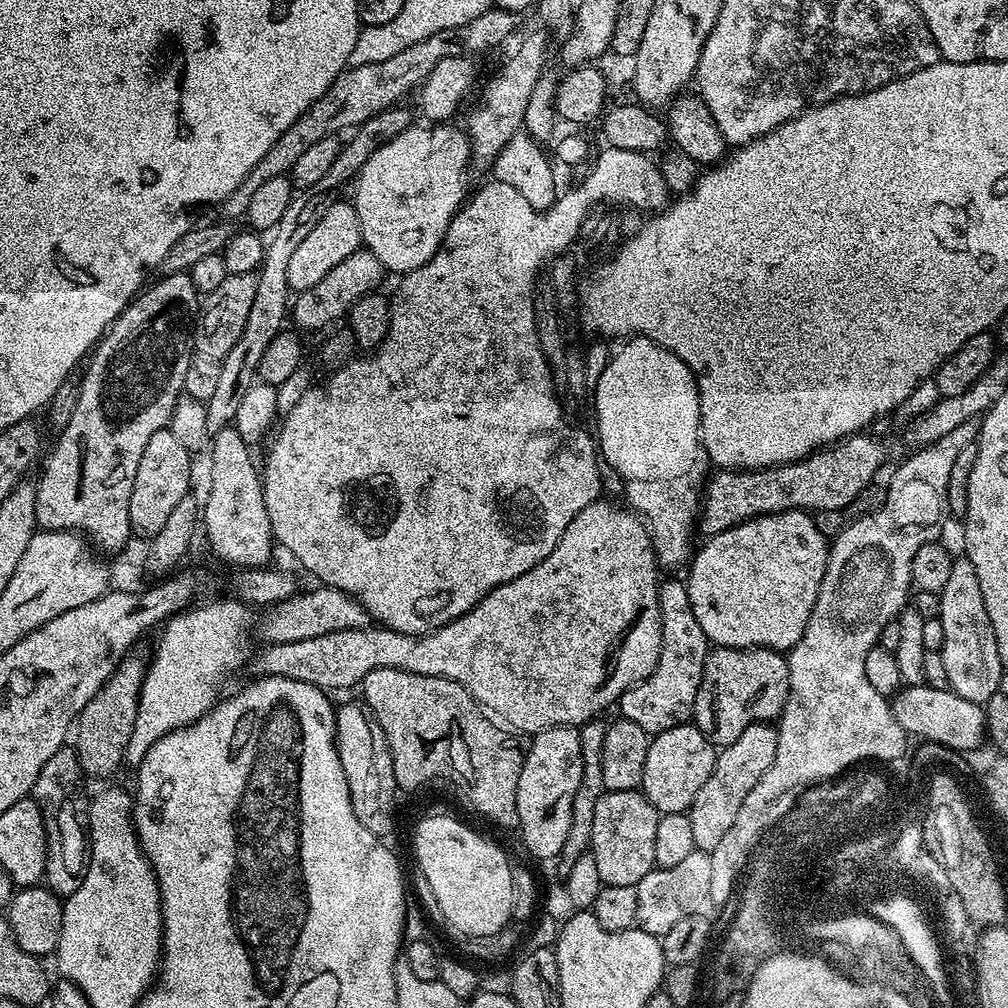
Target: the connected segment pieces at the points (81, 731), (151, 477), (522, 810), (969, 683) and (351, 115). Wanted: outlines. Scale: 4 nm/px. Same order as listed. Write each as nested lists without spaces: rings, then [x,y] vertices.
[[[135,654],[125,656],[103,684],[98,694],[83,707],[74,725],[74,747],[79,758],[79,766],[87,777],[108,778],[125,761],[128,744],[133,736],[134,722],[137,720],[141,686],[147,672],[147,663]]]
[[[171,427],[158,430],[150,442],[146,442],[146,450],[142,450],[142,459],[138,462],[138,474],[134,474],[134,490],[130,490],[130,526],[133,537],[141,536],[144,542],[153,540],[165,525],[166,518],[173,513],[174,506],[190,494],[188,487],[192,484],[192,460],[193,453],[188,452],[186,446],[178,442],[178,438],[174,438]]]
[[[575,727],[547,728],[544,732],[531,737],[532,745],[527,745],[524,754],[522,774],[518,774],[518,833],[524,839],[528,852],[540,860],[555,861],[562,846],[566,846],[566,834],[570,834],[570,814],[574,810],[574,794],[578,791],[578,782],[582,782],[584,759],[580,733]]]
[[[966,556],[957,557],[950,570],[949,581],[940,592],[940,614],[942,622],[943,648],[940,657],[946,667],[951,691],[975,704],[983,705],[998,694],[1000,678],[1004,673],[998,654],[997,639],[994,638],[990,616],[982,599],[982,588],[978,574]]]
[[[493,6],[478,14],[478,18],[470,18],[470,22],[466,22],[460,28],[442,30],[438,34],[430,34],[430,38],[422,42],[414,42],[414,46],[406,46],[402,54],[394,54],[386,58],[386,62],[345,68],[341,71],[340,77],[330,85],[328,92],[322,94],[322,98],[318,98],[318,102],[314,102],[310,110],[306,110],[306,114],[296,117],[294,126],[285,128],[278,142],[274,142],[274,146],[270,146],[270,150],[262,154],[262,162],[258,162],[258,166],[254,166],[254,170],[246,174],[238,190],[231,192],[222,201],[222,209],[224,208],[225,212],[223,215],[228,218],[243,217],[248,210],[250,194],[254,194],[254,190],[258,190],[258,186],[262,186],[266,178],[278,178],[291,173],[294,162],[298,162],[298,157],[301,156],[302,150],[306,150],[306,146],[329,135],[336,130],[332,128],[338,127],[339,124],[352,130],[362,125],[372,115],[385,111],[392,105],[399,105],[404,100],[403,96],[407,92],[408,95],[415,93],[421,82],[430,74],[432,67],[442,62],[444,58],[459,56],[461,53],[484,52],[487,48],[494,48],[503,40],[510,39],[512,31],[516,28],[516,20],[518,20],[517,13]]]

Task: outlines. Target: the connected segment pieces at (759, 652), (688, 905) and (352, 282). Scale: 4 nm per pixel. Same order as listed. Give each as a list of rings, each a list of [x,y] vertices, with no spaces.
[[[713,647],[702,670],[702,682],[698,686],[698,698],[692,715],[700,733],[717,749],[735,742],[751,724],[767,724],[779,721],[788,701],[788,657],[772,648],[718,648]]]
[[[699,850],[691,852],[679,866],[653,868],[646,878],[636,883],[638,890],[638,918],[636,927],[646,934],[662,937],[682,918],[701,911],[709,903],[710,894],[710,855]]]
[[[361,250],[350,254],[350,258],[342,258],[318,286],[310,286],[310,290],[299,293],[290,304],[291,323],[297,324],[297,329],[305,328],[308,332],[316,332],[327,324],[332,324],[336,319],[347,317],[349,308],[356,300],[360,300],[369,293],[375,293],[380,288],[380,279],[385,279],[386,273],[380,267],[378,258],[372,252]]]

